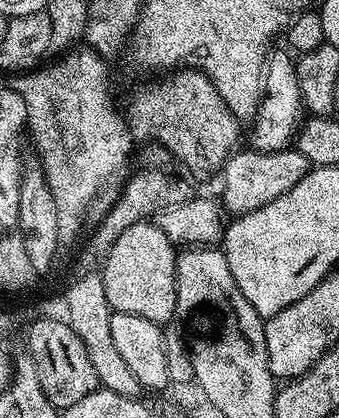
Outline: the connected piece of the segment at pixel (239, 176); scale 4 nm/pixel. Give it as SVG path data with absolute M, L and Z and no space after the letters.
M297 149L285 151L242 150L235 150L220 172L223 197L221 200L224 202L225 210L229 214L231 211L231 216L234 217L247 215L250 211L255 211L276 201L276 197L288 193L288 189L292 189L292 185L296 185L296 181L300 181L312 170L312 164L308 161L308 157L304 157L304 153L300 153Z

